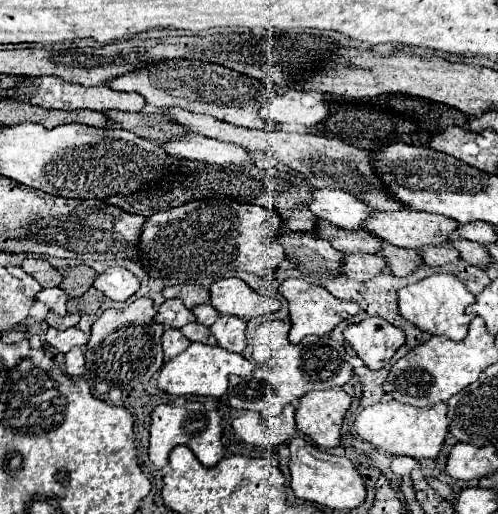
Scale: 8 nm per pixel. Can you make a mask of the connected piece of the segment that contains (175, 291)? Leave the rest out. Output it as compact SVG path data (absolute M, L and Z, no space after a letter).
M178 284L178 286L168 286L164 288L164 298L180 298L188 308L194 308L198 304L208 304L210 294L206 288L196 286L196 284Z

